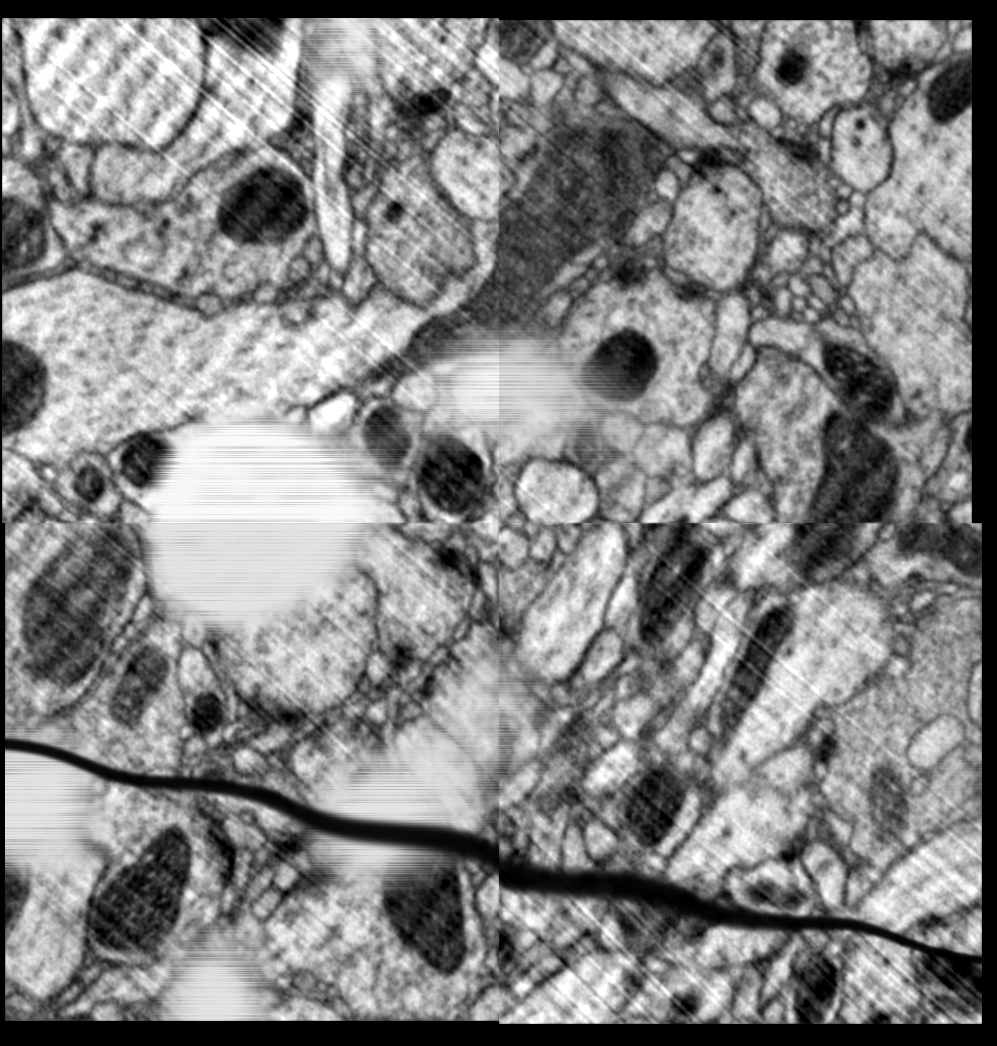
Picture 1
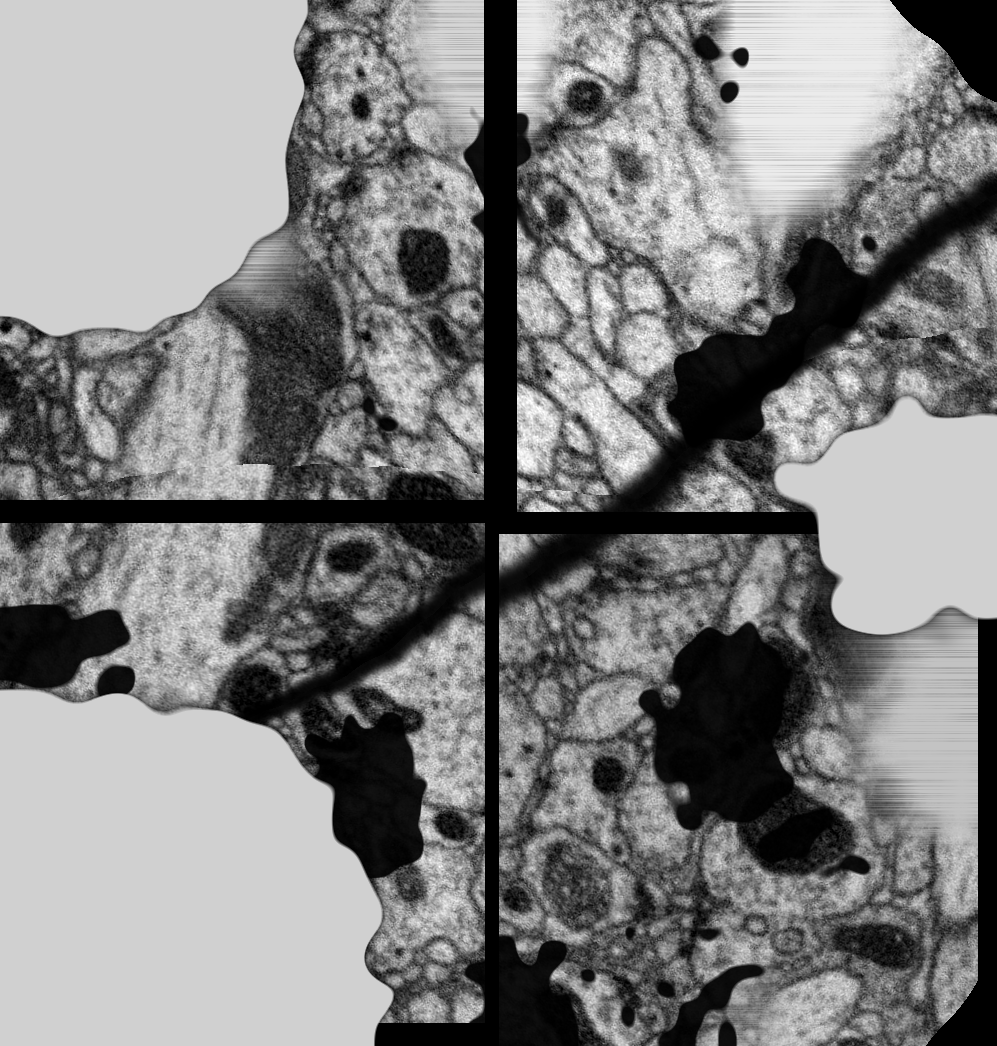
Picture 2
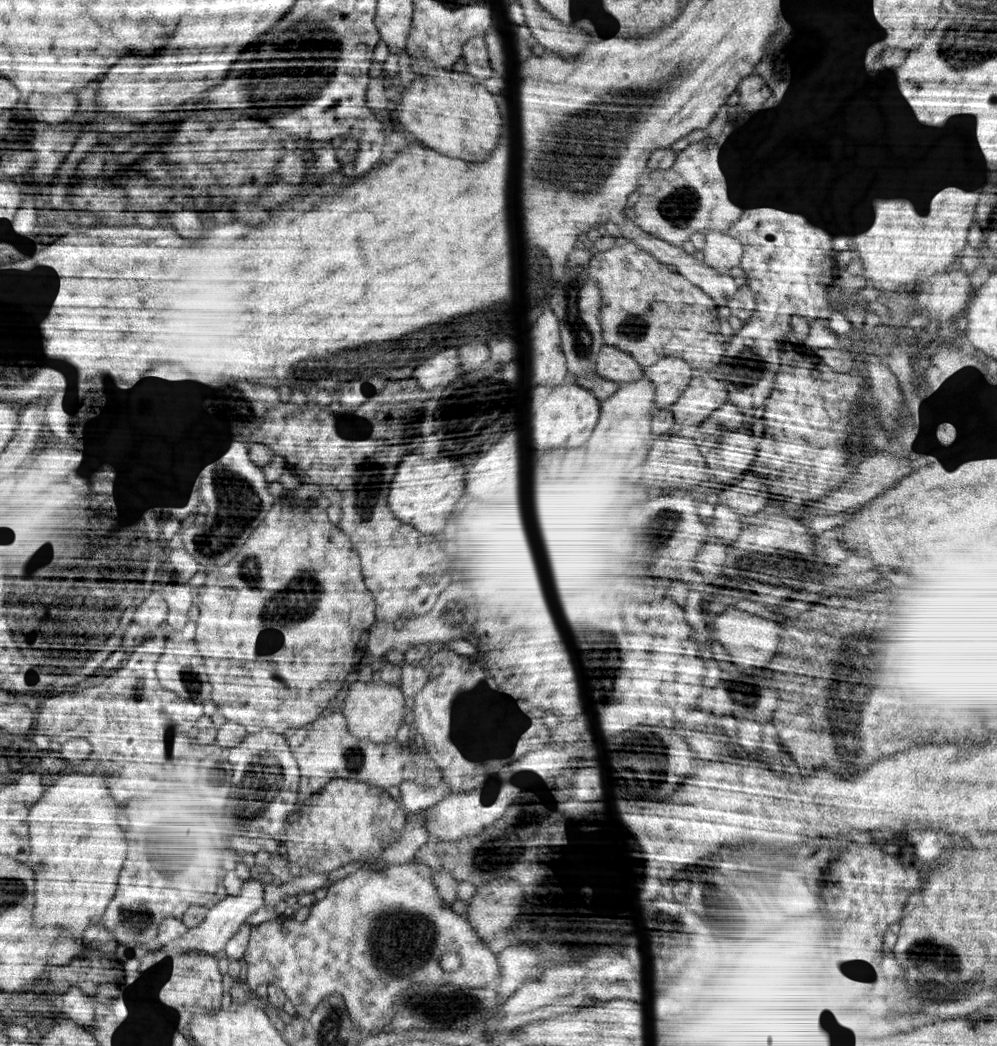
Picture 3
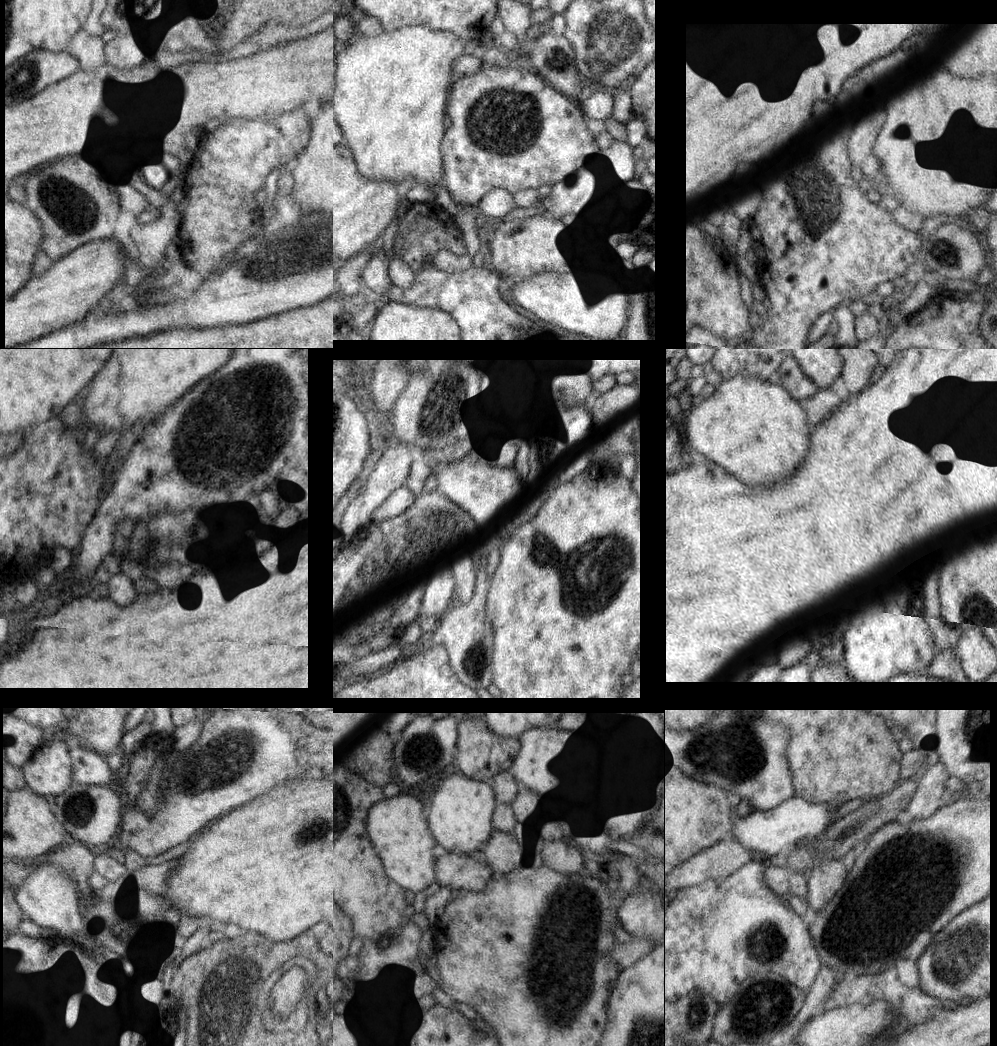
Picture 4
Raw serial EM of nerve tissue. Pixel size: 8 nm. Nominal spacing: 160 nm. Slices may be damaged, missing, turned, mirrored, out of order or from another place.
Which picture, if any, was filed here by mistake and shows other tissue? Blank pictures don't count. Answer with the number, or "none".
none

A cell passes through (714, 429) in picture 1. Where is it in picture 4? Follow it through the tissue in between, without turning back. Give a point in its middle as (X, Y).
(50, 771)

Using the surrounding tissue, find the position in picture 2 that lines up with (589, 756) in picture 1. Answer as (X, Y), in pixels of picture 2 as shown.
(753, 542)

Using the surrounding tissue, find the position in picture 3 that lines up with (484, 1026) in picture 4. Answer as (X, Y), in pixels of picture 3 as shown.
(480, 658)

